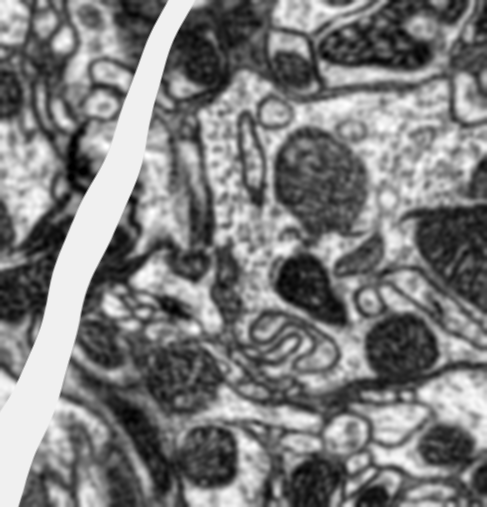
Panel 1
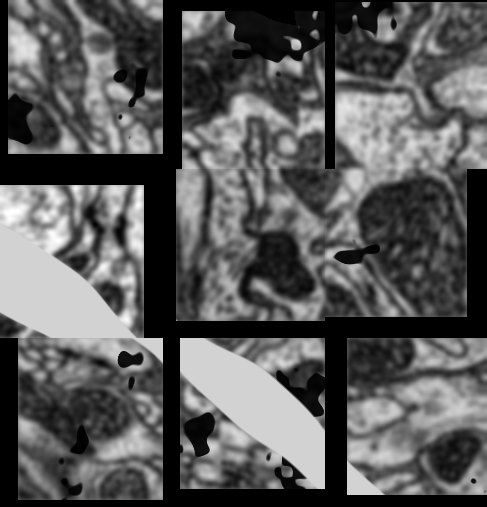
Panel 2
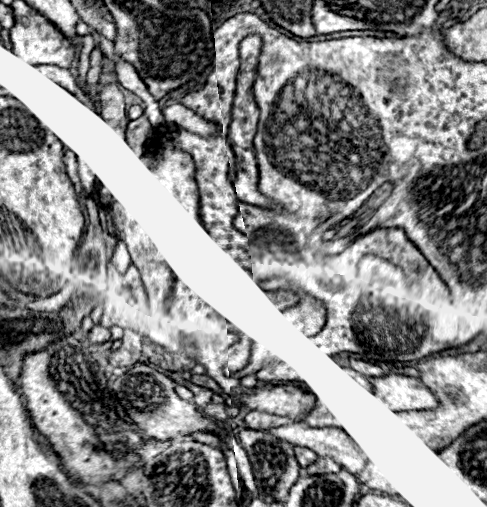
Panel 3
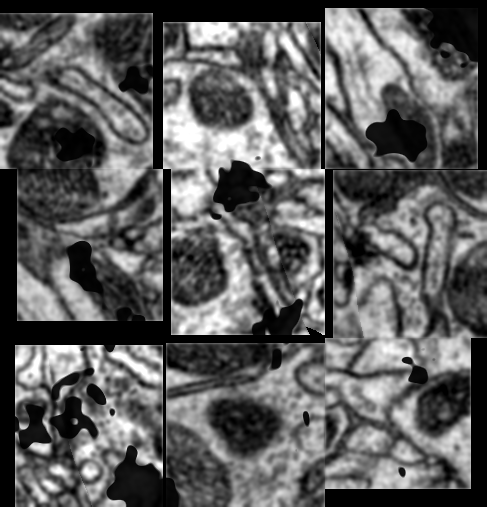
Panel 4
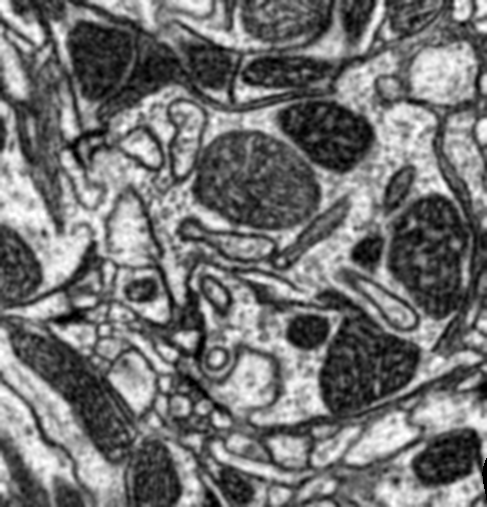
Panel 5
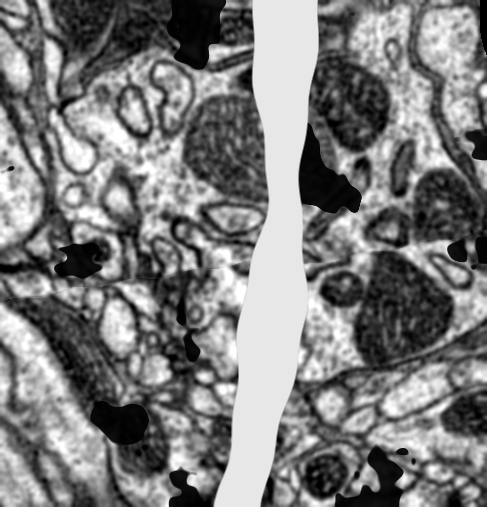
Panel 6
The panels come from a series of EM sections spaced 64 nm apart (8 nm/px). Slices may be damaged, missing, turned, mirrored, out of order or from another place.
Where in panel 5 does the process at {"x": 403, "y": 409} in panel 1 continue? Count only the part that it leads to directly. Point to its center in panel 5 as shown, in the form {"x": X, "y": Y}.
{"x": 388, "y": 436}

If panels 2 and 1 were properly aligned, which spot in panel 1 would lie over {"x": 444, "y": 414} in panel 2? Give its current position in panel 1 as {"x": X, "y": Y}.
{"x": 478, "y": 421}

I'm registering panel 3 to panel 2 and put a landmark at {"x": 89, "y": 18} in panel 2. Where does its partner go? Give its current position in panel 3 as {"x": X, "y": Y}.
{"x": 116, "y": 10}

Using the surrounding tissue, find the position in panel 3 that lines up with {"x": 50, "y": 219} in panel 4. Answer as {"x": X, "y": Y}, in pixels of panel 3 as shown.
{"x": 30, "y": 298}

